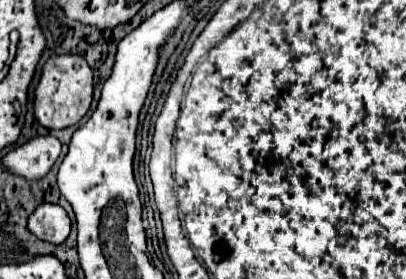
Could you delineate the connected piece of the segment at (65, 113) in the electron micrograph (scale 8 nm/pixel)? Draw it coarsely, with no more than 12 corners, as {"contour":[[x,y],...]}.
{"contour":[[79,54],[45,62],[35,118],[75,126],[93,100],[93,70]]}

